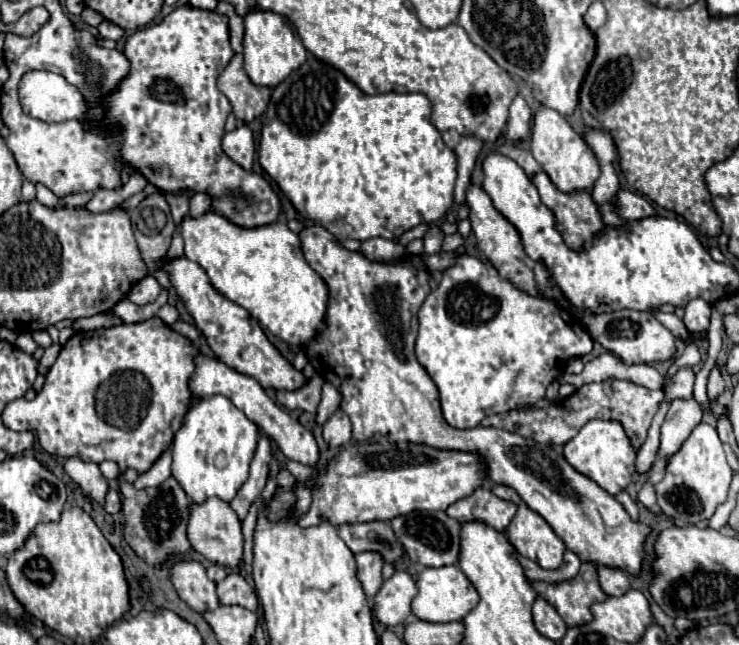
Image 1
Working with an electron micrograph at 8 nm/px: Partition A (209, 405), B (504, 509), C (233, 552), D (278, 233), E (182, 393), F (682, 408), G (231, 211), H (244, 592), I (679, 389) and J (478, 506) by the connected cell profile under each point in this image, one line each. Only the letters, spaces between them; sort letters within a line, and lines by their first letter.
A
B J
C
D
E
F
G
H
I

